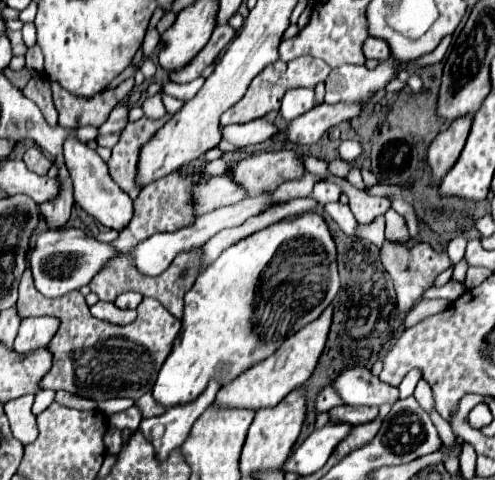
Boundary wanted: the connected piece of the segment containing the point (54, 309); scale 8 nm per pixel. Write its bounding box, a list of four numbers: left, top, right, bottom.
[16,269,180,399]

